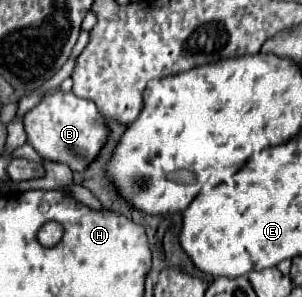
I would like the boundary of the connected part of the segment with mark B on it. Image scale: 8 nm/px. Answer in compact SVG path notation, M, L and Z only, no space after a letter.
M55 90L51 94L45 94L41 102L25 114L23 126L27 132L27 142L37 150L41 158L63 162L73 172L81 172L83 168L87 168L89 160L99 154L107 140L107 126L101 120L97 106L85 98L75 96L73 92Z

